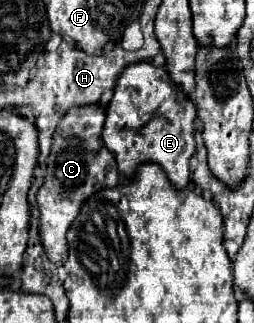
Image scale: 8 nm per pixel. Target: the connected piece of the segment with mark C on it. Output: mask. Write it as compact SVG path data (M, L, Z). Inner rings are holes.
M74 107L68 111L54 133L52 151L46 167L46 181L38 191L38 209L40 209L40 241L48 259L56 265L64 263L68 241L66 233L74 223L82 203L96 191L104 187L118 185L118 167L114 155L102 143L102 125L104 109L94 107Z

